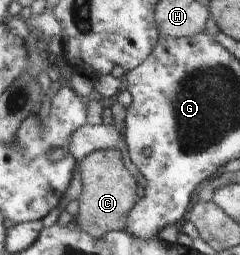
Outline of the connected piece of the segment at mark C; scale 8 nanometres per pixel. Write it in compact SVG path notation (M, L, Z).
M116 148L98 149L89 153L79 165L75 195L79 201L79 210L74 222L94 238L104 237L114 230L125 231L133 207L144 196L142 183L138 183L134 171L126 167L126 155Z

